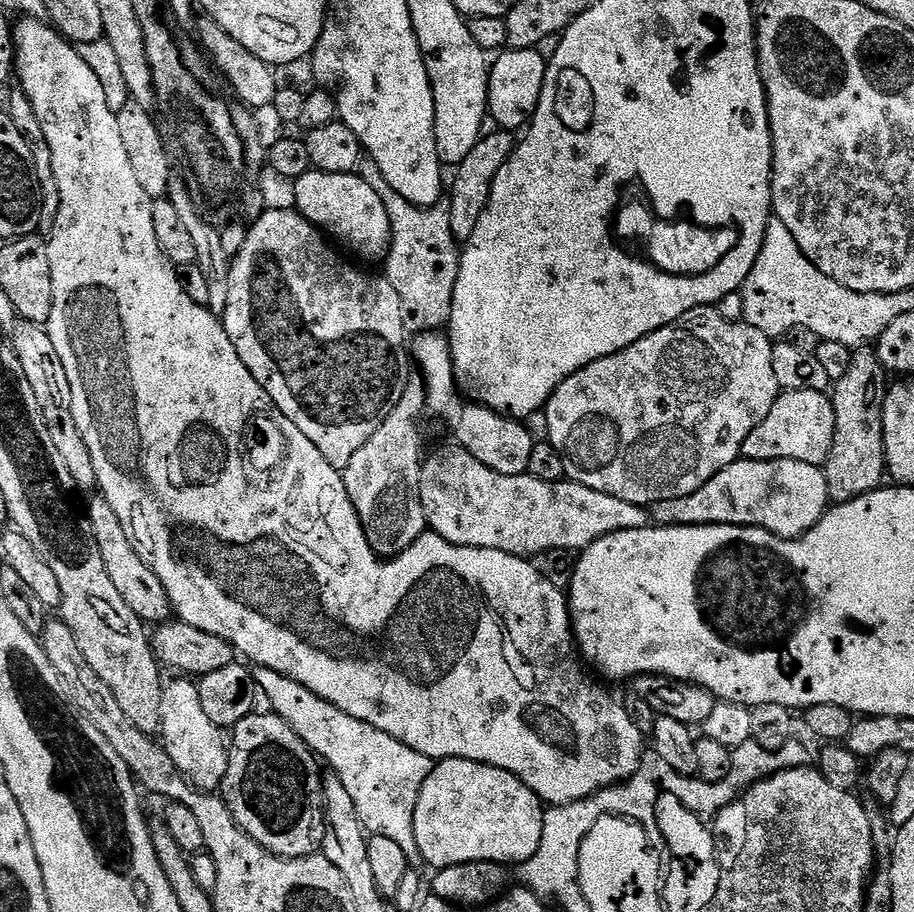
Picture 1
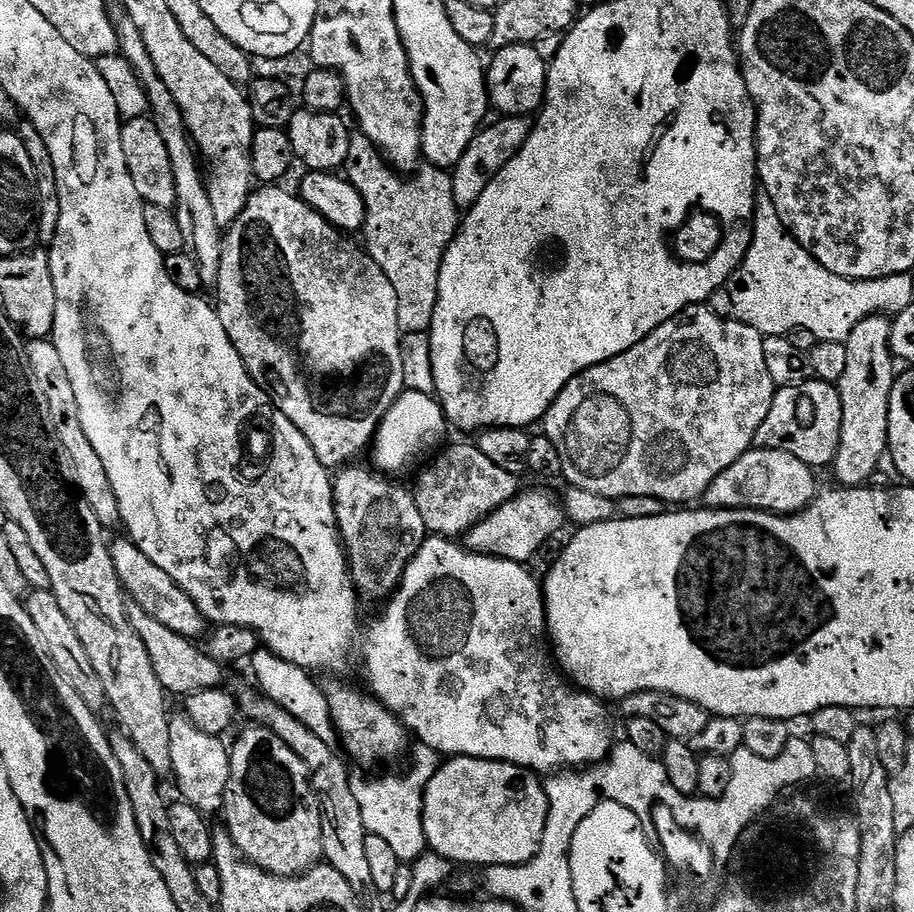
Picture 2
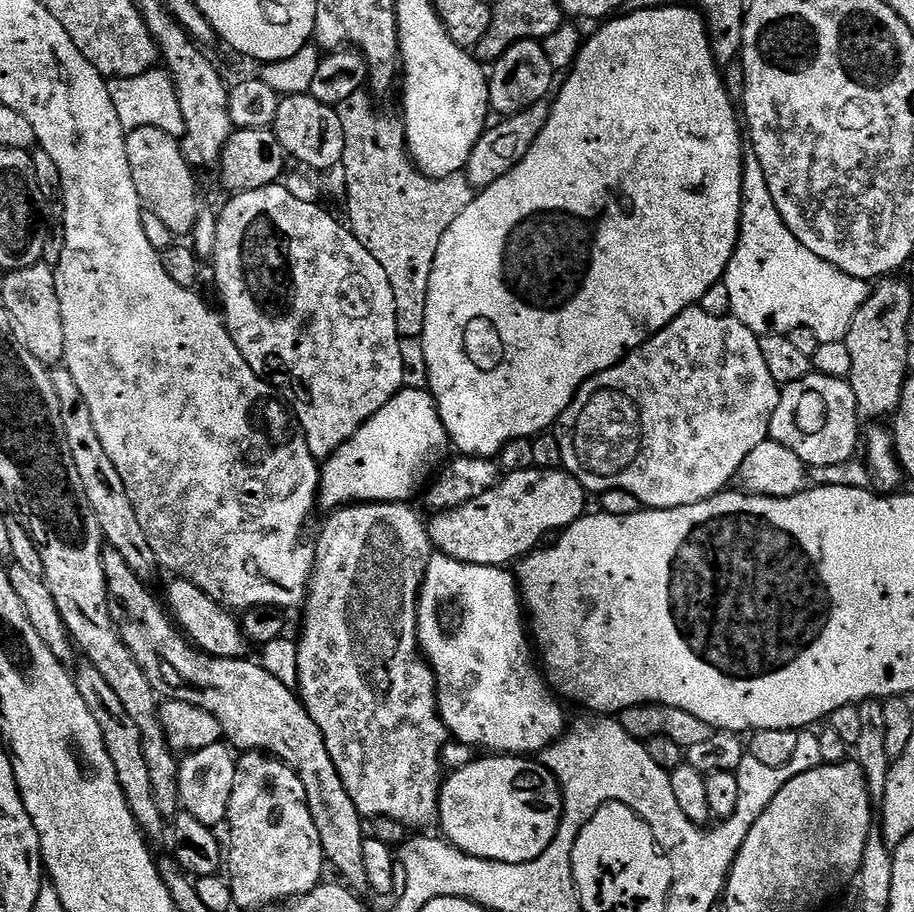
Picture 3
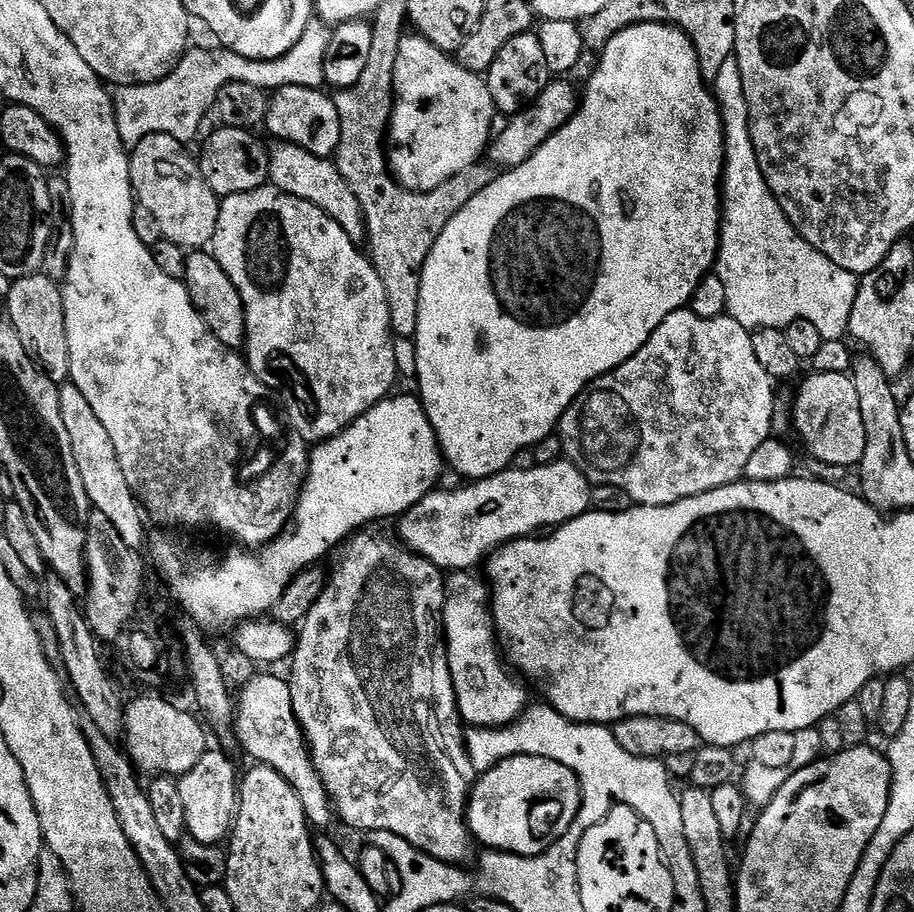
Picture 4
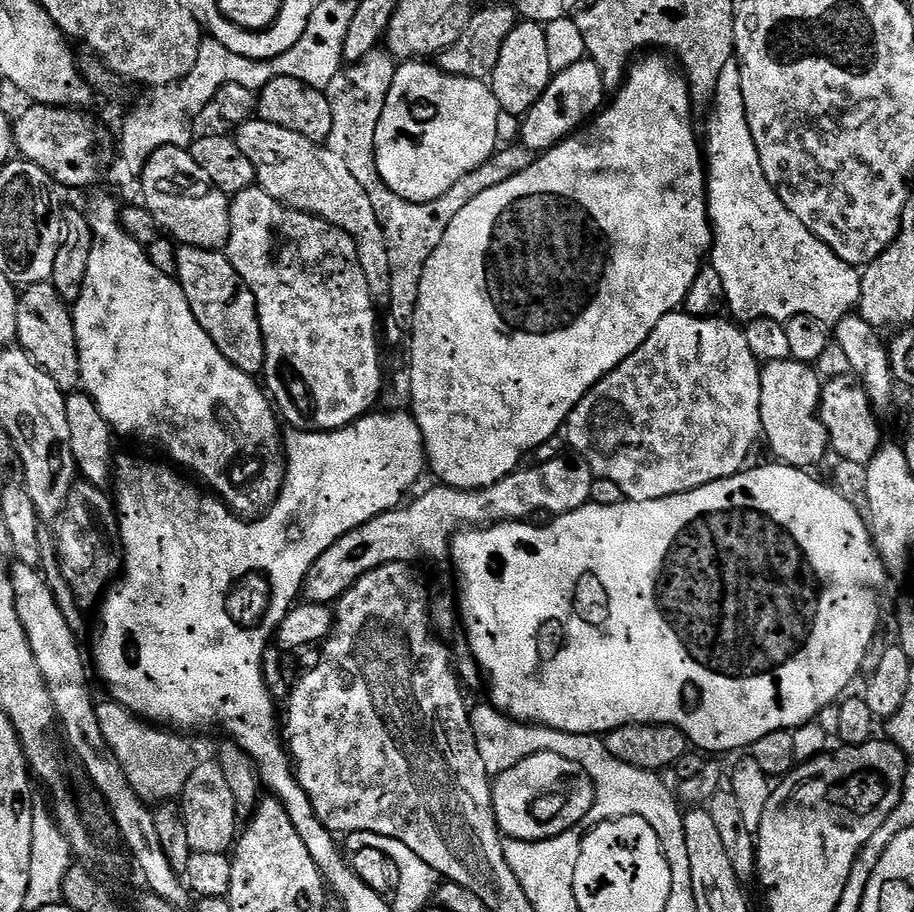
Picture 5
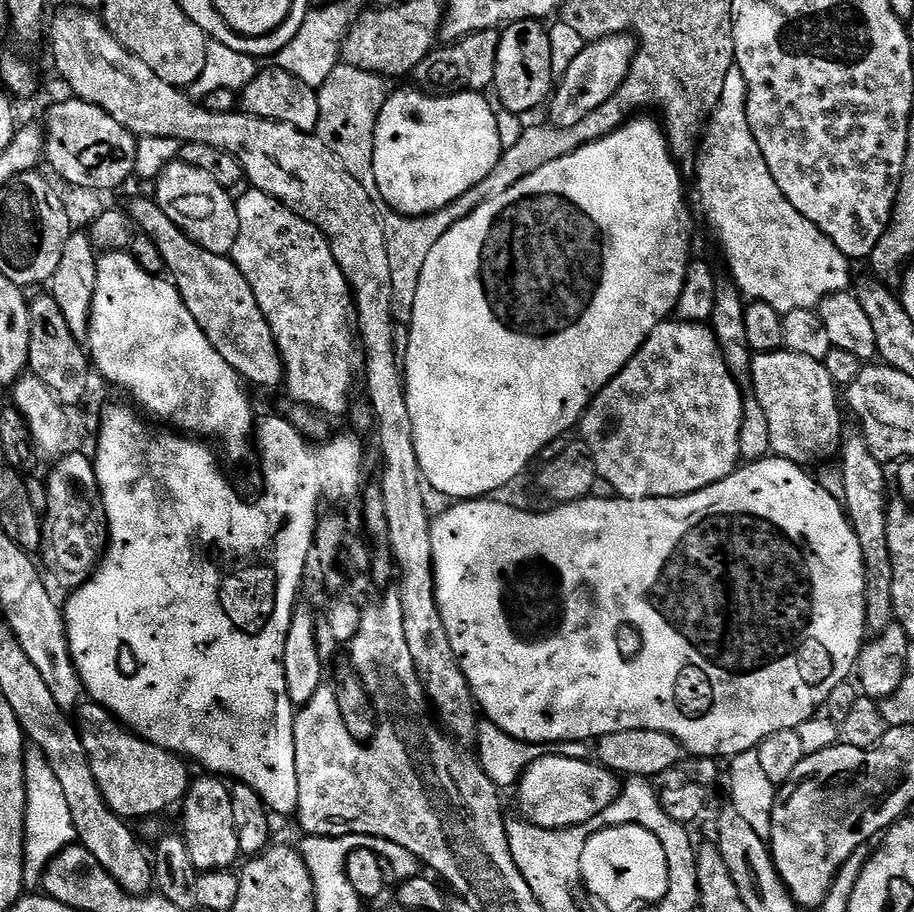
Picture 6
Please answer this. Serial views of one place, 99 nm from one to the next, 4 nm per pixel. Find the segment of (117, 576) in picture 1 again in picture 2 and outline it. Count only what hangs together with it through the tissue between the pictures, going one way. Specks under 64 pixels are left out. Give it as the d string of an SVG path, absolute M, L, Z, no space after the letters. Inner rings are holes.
M127 538L113 539L110 547L115 572L129 599L138 602L138 606L141 606L146 614L157 619L162 626L169 627L176 634L182 634L183 637L191 640L205 635L208 621L198 610L198 606L194 605L193 599L170 578L170 574L155 566L154 562L150 561L150 558L146 558L146 554L142 554L142 550L138 550L138 546Z

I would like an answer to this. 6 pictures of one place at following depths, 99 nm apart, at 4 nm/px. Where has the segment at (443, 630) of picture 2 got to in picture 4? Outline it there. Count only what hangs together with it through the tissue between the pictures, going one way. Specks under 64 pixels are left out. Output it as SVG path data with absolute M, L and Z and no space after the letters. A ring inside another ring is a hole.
M458 572L447 577L442 617L444 644L448 648L450 678L454 682L461 721L468 726L497 729L521 719L530 701L521 677L502 655L492 618L489 585L472 575L476 574Z

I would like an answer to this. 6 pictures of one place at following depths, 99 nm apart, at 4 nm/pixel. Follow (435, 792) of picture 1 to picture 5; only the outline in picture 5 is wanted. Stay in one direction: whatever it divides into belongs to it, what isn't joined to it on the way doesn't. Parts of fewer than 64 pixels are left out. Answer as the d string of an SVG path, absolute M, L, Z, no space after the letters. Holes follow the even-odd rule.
M536 751L492 780L494 818L510 840L549 840L570 830L594 806L595 783L590 774L568 758L550 751Z

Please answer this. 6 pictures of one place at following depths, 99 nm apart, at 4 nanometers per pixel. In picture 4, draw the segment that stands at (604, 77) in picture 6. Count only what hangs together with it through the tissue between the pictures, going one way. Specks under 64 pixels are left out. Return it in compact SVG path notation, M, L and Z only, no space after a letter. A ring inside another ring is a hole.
M556 78L549 82L546 90L542 90L542 94L538 94L536 100L532 101L524 111L515 113L509 119L512 121L501 132L499 129L495 133L486 156L497 169L517 168L518 165L533 156L555 132L562 130L562 126L566 126L566 122L570 122L570 118L578 107L578 88L567 84L564 80L567 79Z

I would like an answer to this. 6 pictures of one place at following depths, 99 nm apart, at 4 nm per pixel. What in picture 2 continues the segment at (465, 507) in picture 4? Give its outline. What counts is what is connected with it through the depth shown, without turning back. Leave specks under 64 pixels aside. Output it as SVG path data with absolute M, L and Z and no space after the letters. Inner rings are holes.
M540 488L521 491L519 496L503 504L493 516L487 516L466 533L466 547L480 556L497 556L503 560L528 562L528 559L547 542L556 536L566 525L563 503Z

